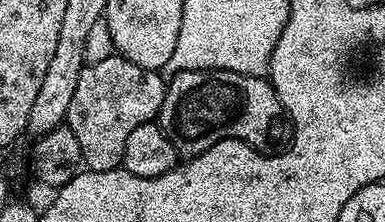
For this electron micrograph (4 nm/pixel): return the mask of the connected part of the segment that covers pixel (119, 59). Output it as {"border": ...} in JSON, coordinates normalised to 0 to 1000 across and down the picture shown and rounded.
{"border":[[[275,248],[255,284],[242,293],[221,288],[213,338],[203,338],[203,396],[192,405],[192,446],[182,446],[182,500],[171,532],[171,559],[182,590],[192,590],[192,626],[203,626],[203,662],[213,662],[213,730],[236,775],[286,770],[288,761],[309,761],[317,748],[317,680],[327,680],[327,622],[335,617],[338,590],[348,590],[348,572],[369,572],[369,554],[382,545],[405,545],[416,486],[421,482],[421,446],[431,396],[429,351],[416,351],[418,333],[400,311],[371,311],[358,302],[358,284],[338,284],[338,266],[309,248]]]}

